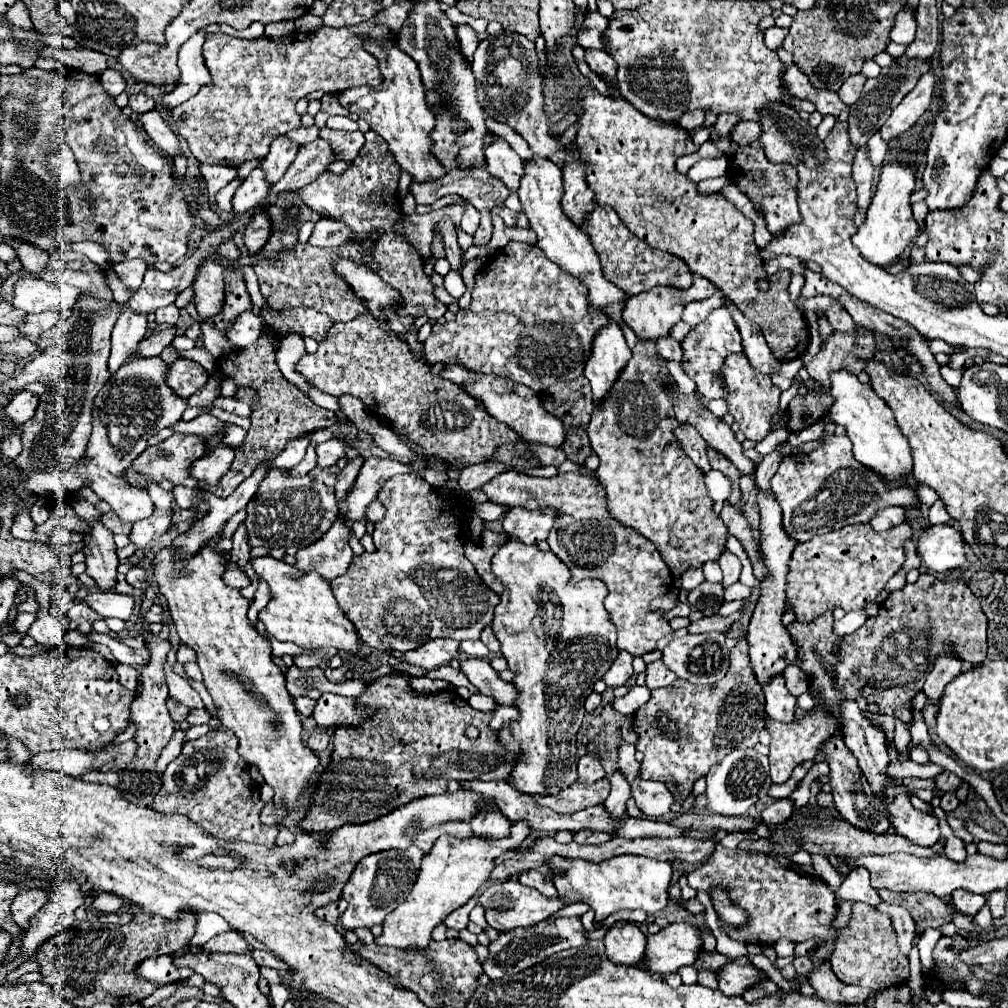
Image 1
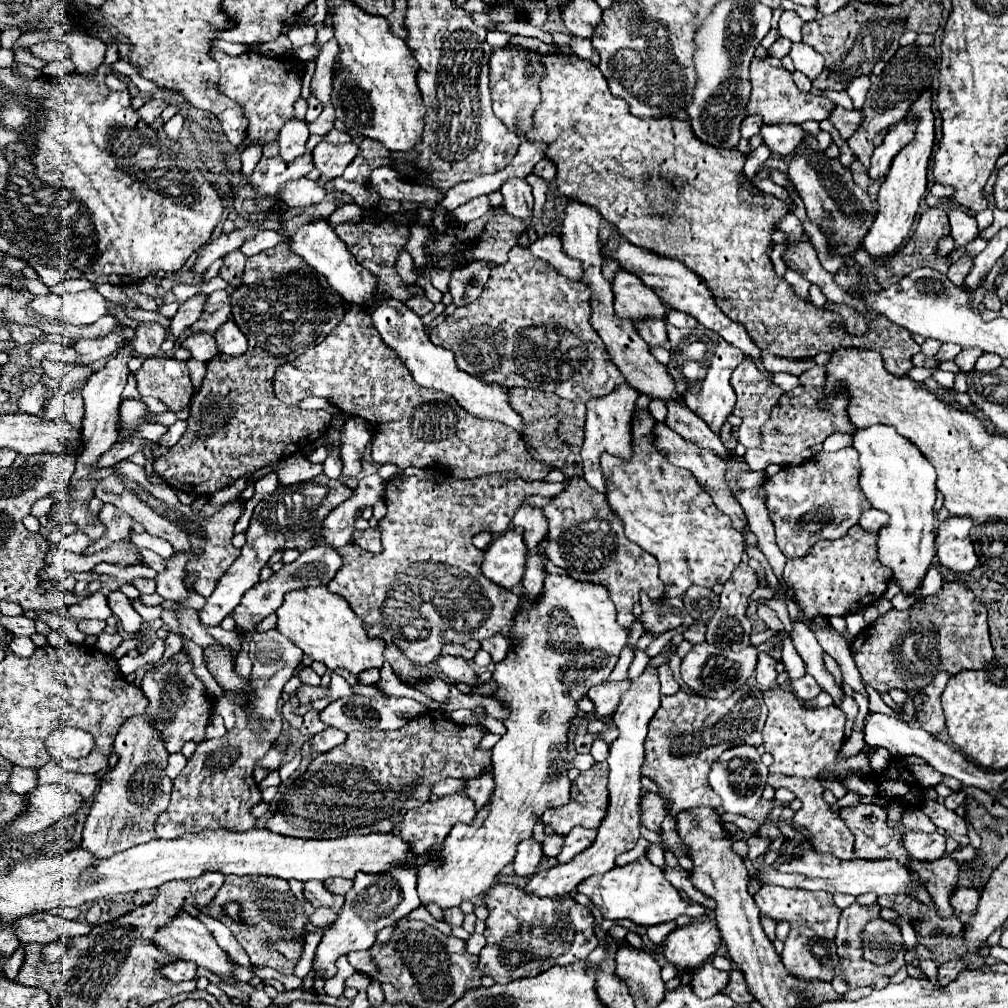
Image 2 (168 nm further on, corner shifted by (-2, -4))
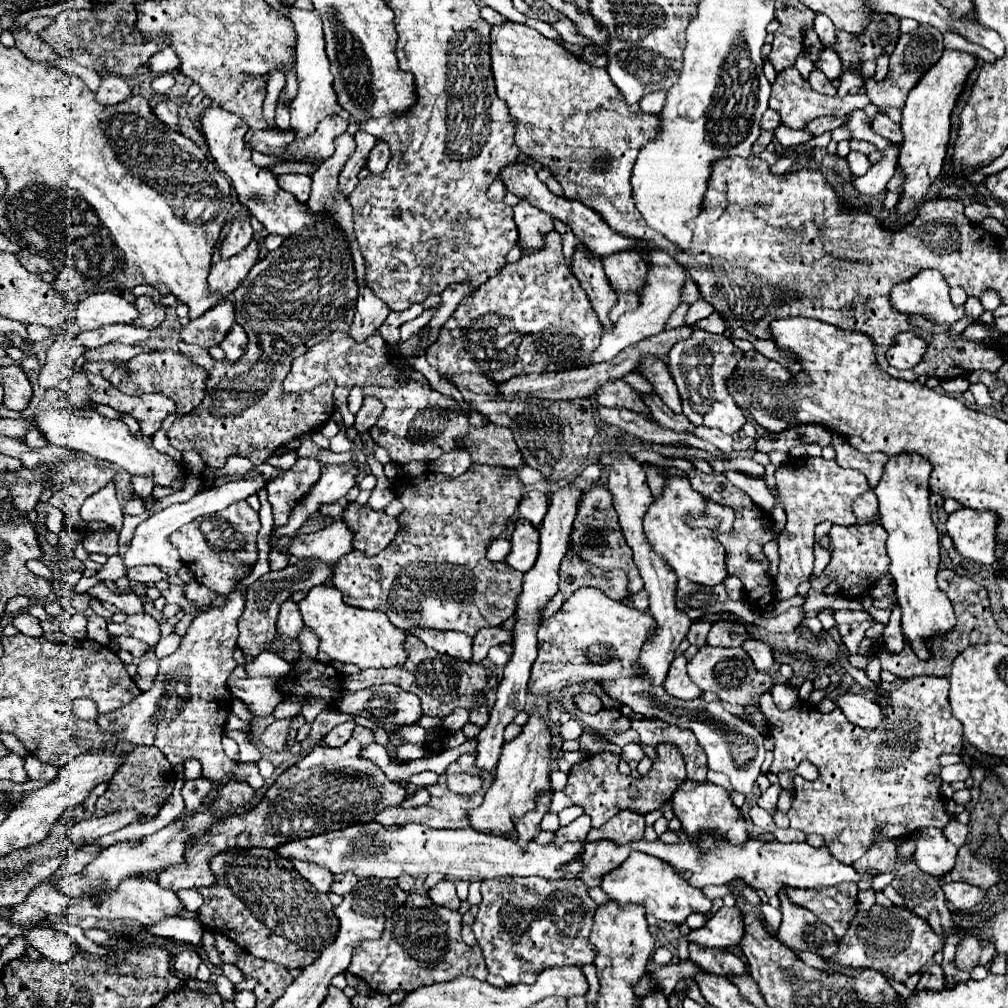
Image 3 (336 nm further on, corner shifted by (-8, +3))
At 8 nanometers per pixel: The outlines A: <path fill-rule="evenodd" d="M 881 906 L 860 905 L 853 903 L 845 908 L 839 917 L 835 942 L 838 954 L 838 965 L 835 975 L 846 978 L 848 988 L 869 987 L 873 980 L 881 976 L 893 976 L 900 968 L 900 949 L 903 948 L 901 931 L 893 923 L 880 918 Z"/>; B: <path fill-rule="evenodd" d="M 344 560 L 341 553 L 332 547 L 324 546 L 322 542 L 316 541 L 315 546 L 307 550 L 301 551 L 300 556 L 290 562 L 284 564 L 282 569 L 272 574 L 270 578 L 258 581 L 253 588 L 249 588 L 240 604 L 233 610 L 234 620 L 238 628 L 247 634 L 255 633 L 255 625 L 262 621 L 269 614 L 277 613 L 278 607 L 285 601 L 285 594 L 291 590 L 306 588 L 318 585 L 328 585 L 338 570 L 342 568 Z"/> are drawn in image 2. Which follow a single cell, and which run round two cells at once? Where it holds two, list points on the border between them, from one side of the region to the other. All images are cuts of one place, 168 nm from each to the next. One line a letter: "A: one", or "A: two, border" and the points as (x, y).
A: two, border (879, 918), (872, 918), (861, 933), (863, 956), (881, 964), (898, 952)
B: one

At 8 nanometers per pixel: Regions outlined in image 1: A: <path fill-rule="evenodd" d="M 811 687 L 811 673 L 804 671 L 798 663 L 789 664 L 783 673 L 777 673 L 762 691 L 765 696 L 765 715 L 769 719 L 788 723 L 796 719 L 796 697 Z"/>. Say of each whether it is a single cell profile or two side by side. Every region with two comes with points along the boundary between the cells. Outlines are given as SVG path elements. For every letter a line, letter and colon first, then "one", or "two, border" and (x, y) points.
A: two, border (783, 673), (785, 685), (795, 697)

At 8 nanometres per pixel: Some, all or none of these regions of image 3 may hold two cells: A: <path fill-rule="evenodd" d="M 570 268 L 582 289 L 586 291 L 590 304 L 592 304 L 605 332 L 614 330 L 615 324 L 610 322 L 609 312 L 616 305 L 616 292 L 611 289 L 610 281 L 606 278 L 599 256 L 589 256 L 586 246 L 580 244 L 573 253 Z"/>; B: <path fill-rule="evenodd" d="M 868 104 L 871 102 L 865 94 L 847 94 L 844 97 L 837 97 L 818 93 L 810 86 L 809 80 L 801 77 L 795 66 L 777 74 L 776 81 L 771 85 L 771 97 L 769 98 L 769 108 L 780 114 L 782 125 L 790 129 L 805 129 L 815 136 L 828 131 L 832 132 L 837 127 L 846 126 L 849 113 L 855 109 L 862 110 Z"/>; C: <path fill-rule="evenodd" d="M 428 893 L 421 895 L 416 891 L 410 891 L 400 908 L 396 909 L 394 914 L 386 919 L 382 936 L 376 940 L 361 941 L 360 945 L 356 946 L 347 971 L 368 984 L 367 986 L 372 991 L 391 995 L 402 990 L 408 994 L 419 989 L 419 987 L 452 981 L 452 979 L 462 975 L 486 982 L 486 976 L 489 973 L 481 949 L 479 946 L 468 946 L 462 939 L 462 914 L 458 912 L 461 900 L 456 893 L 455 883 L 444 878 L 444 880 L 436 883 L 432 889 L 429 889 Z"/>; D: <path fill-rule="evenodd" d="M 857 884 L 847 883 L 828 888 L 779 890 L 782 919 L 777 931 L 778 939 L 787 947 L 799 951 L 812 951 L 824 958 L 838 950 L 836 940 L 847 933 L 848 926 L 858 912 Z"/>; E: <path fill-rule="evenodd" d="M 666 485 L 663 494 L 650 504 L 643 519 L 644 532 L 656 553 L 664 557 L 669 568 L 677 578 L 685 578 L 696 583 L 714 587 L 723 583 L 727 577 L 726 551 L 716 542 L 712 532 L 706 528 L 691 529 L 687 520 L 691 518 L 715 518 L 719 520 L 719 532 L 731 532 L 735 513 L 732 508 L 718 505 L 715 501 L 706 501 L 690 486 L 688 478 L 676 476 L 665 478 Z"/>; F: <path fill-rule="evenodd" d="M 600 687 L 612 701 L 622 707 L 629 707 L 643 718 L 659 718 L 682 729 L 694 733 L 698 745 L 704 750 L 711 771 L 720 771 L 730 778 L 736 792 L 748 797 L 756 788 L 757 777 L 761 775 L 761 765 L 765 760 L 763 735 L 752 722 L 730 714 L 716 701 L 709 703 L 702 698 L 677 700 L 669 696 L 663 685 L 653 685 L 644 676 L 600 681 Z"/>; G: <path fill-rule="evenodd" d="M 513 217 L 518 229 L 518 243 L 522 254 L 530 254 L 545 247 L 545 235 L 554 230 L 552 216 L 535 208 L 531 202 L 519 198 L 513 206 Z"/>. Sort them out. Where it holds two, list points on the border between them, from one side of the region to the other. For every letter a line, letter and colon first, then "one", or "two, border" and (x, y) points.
A: one
B: two, border (847, 116), (820, 115), (813, 118), (805, 129)
C: two, border (429, 894), (429, 898), (435, 904), (457, 910)
D: two, border (785, 888), (785, 894), (793, 903), (808, 908), (837, 937)
E: one
F: one
G: one

